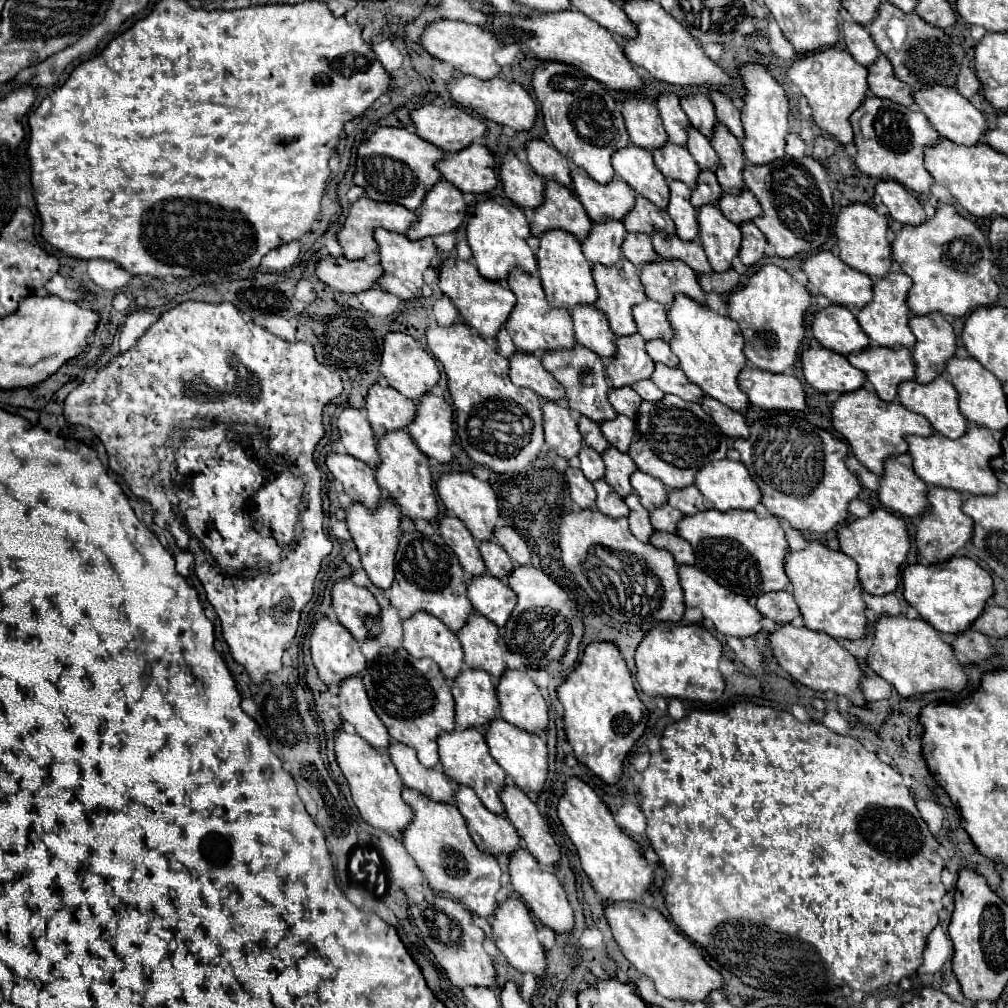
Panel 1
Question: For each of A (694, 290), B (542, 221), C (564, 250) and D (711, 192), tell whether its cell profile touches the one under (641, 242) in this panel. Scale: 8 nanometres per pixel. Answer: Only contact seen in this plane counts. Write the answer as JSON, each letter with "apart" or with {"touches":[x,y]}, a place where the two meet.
{"A":{"touches":[649,264]},"B":"apart","C":"apart","D":"apart"}

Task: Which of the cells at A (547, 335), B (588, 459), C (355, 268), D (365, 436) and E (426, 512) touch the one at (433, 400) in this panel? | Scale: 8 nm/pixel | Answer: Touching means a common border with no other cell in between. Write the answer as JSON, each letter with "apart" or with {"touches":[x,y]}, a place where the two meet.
{"A":"apart","B":"apart","C":"apart","D":"apart","E":{"touches":[418,447]}}

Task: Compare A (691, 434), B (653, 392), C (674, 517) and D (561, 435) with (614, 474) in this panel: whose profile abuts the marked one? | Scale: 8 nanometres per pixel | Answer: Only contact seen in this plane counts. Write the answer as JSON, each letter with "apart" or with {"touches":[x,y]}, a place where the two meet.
{"A":{"touches":[633,460]},"B":"apart","C":"apart","D":"apart"}

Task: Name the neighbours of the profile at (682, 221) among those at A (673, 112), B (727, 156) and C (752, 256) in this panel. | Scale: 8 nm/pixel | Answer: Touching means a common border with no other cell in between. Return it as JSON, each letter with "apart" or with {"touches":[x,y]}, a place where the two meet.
{"A":"apart","B":"apart","C":"apart"}

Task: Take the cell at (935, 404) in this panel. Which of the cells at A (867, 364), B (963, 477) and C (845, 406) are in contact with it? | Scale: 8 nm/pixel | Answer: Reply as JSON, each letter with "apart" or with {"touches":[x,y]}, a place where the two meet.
{"A":{"touches":[900,385]},"B":{"touches":[952,438]},"C":{"touches":[917,413]}}

